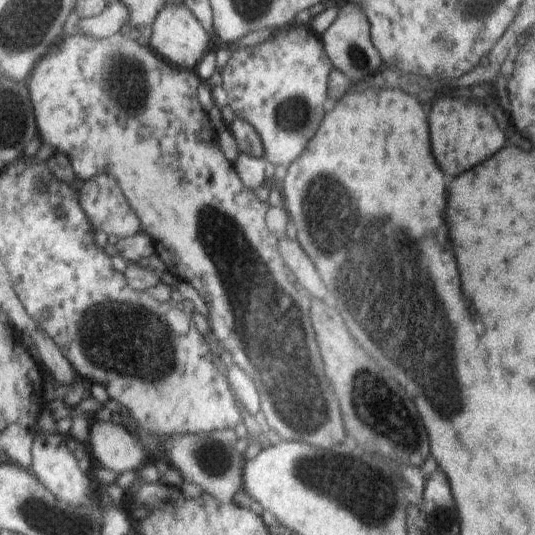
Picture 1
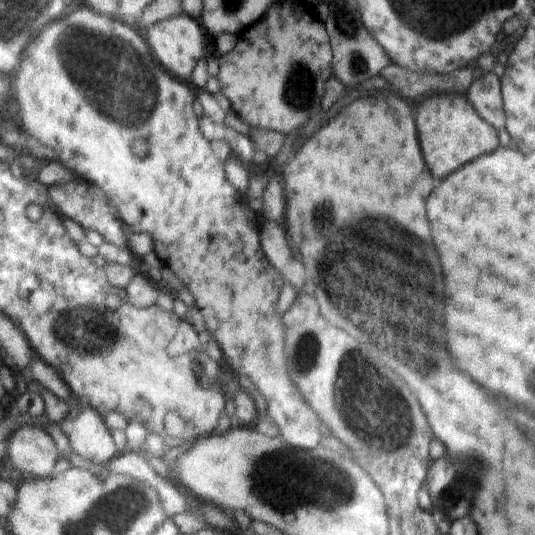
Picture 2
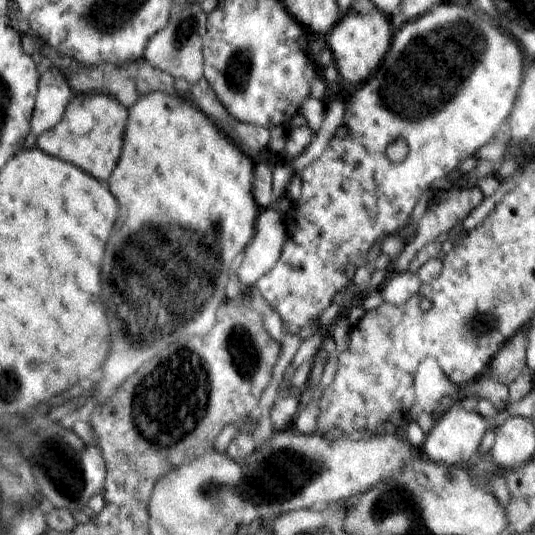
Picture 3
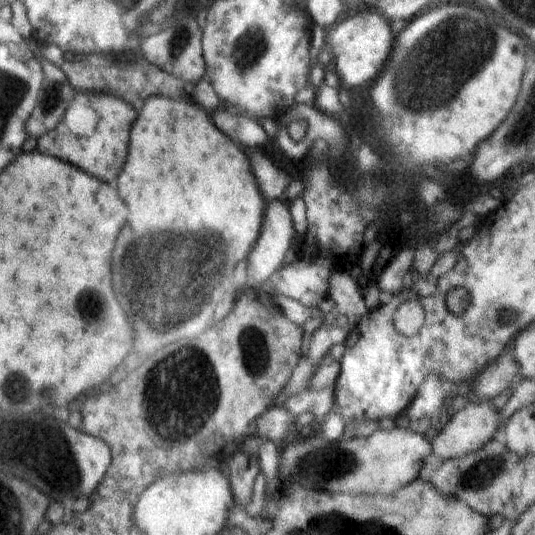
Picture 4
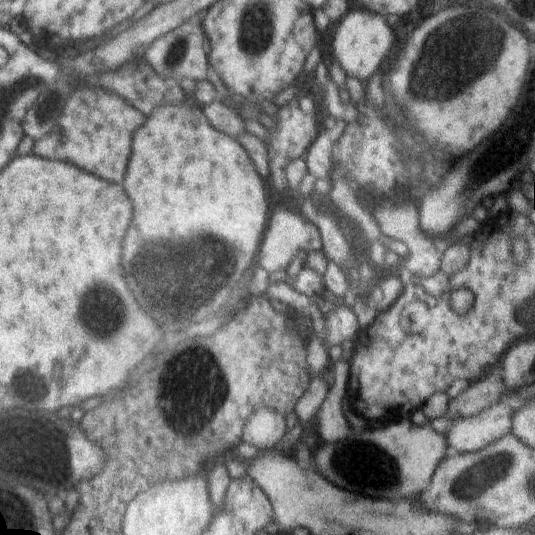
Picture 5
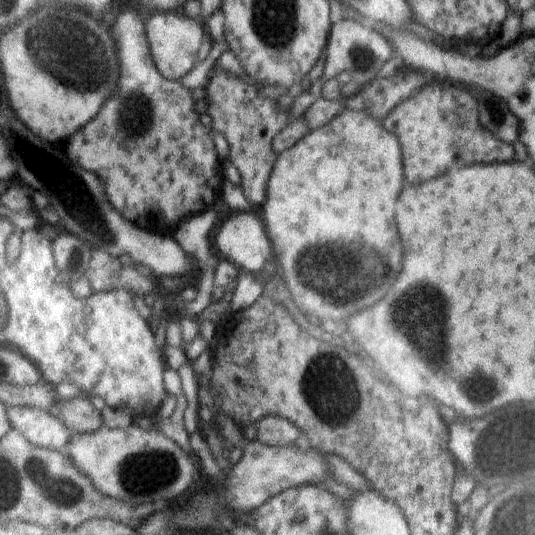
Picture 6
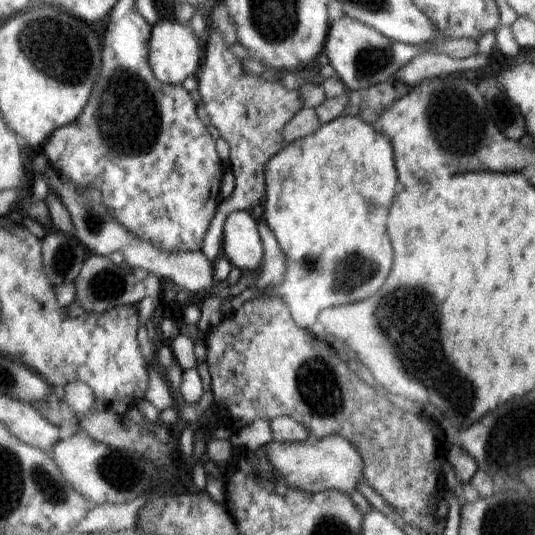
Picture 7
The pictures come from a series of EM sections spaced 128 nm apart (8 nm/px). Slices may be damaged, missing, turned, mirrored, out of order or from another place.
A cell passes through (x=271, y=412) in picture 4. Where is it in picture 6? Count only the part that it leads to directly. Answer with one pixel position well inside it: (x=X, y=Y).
(x=273, y=431)

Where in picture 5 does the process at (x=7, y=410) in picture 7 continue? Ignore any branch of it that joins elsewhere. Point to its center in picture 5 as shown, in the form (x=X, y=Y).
(x=466, y=435)

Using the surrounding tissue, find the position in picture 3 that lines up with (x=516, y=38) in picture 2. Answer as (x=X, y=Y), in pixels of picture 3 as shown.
(x=18, y=38)

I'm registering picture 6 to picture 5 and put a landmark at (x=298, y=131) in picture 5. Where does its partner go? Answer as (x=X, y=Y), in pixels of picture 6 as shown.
(x=236, y=131)

